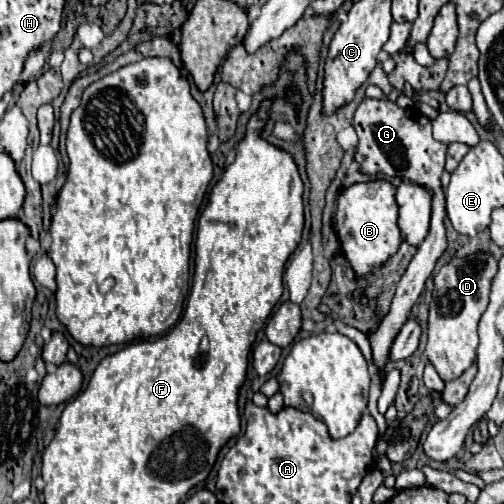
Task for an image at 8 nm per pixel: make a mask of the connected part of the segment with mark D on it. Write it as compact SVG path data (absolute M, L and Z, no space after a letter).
M473 254L469 258L453 258L435 276L425 356L445 382L459 378L475 362L477 324L489 304L489 292L495 274L497 260L491 254Z

